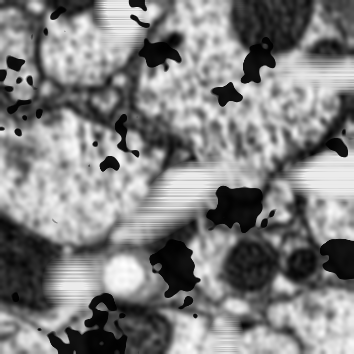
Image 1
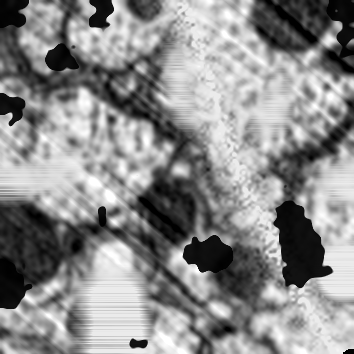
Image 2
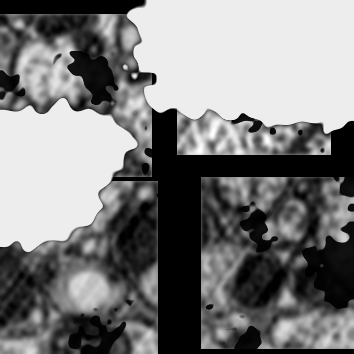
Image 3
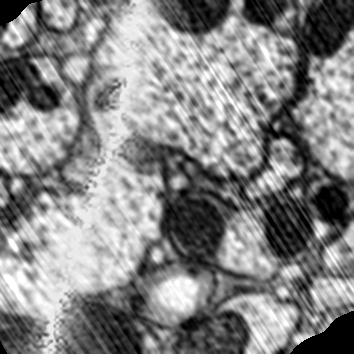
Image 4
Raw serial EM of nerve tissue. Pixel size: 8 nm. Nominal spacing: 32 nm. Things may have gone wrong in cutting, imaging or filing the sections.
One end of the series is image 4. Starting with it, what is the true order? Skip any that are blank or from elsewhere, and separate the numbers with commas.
4, 3, 2, 1

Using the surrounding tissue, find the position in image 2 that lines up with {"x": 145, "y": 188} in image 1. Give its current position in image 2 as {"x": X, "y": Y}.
{"x": 149, "y": 179}

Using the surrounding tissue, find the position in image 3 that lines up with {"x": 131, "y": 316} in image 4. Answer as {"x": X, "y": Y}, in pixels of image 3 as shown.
{"x": 35, "y": 283}

